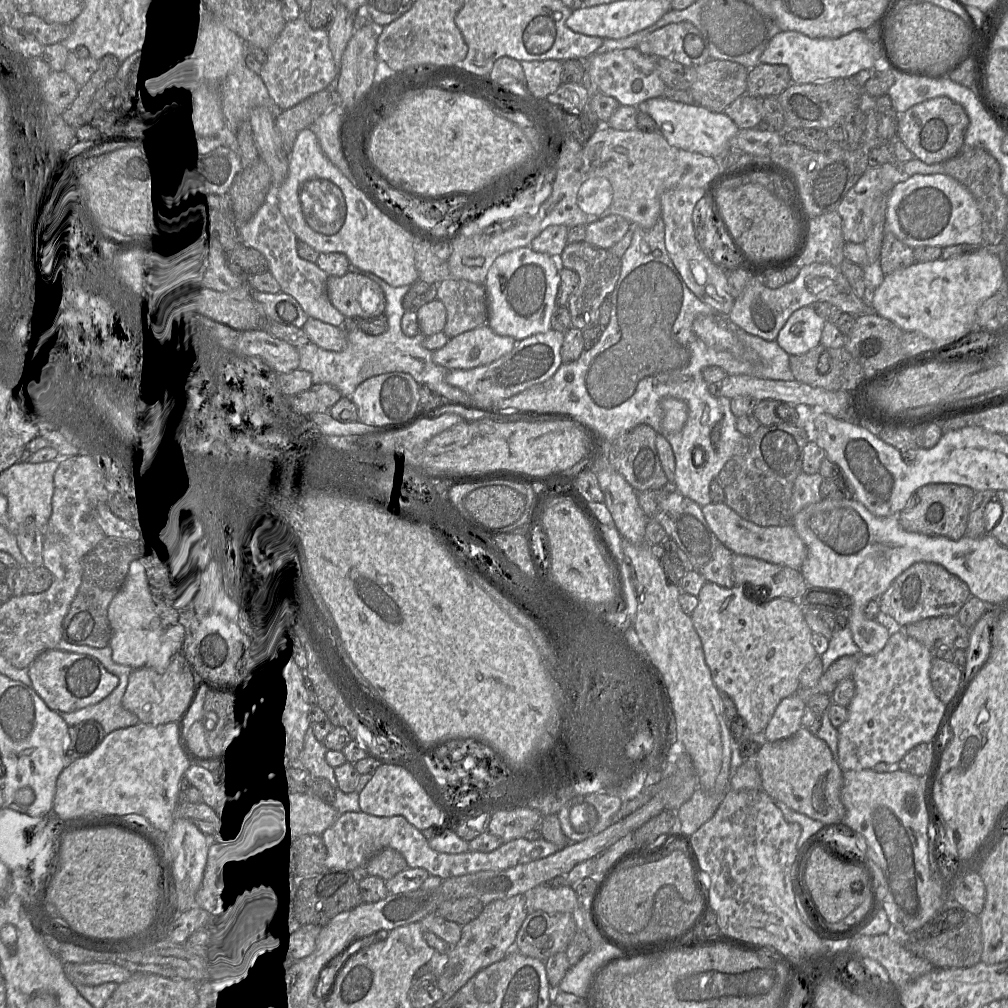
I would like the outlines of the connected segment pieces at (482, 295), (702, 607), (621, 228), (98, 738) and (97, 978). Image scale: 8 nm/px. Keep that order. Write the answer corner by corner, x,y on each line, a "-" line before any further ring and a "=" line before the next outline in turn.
448,277
437,285
436,297
446,309
443,332
449,339
487,323
488,301
484,286
=
706,582
697,597
699,602
691,619
700,637
712,680
721,693
727,694
734,701
748,730
754,735
762,735
778,704
798,691
801,672
817,656
811,643
812,631
804,619
804,610
797,600
774,598
766,601
757,592
753,594
742,585
724,588
=
617,215
606,216
585,226
584,242
601,249
610,249
622,240
630,223
=
87,720
69,728
68,748
66,750
66,766
77,759
86,757
95,751
105,738
100,723
=
110,962
65,964
65,972
75,985
89,986
107,982
120,984
132,976
129,970

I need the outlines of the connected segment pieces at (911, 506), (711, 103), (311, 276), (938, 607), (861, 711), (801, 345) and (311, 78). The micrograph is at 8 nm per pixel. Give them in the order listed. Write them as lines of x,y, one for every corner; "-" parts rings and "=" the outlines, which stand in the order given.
931,483
918,488
898,514
901,527
913,533
959,540
966,535
970,506
975,490
965,485
=
709,60
696,67
696,79
689,88
695,104
712,112
724,110
737,98
747,94
747,76
749,70
741,64
727,60
=
274,197
265,202
250,221
240,226
240,243
265,259
273,279
279,284
284,295
281,299
296,301
313,323
343,329
345,317
332,305
327,295
326,283
329,276
315,263
305,261
298,256
297,241
275,204
=
918,562
899,575
878,601
881,612
891,616
900,626
906,627
926,618
957,616
971,596
967,584
942,565
=
904,630
891,634
885,647
877,654
871,656
861,656
861,658
858,659
856,670
852,676
852,679
855,683
855,695
847,706
847,720
837,728
837,761
843,771
872,769
879,762
898,763
905,756
905,754
916,745
923,742
931,742
933,740
935,734
938,731
939,725
944,725
949,711
946,710
946,704
944,704
937,697
933,690
929,676
932,660
933,656
931,650
916,639
908,636
=
802,307
789,317
776,343
790,356
805,354
820,345
824,325
811,307
=
303,13
287,22
276,41
267,51
267,60
259,74
274,103
282,110
290,109
329,87
337,77
337,66
329,47
328,30
313,29

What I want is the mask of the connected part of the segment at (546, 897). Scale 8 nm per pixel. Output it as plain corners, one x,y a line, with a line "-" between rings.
539,885
525,896
528,913
572,913
579,906
579,896
570,886

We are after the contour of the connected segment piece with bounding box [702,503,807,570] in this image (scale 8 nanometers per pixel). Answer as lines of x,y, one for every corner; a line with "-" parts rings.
724,503
702,507
704,518
718,541
733,554
745,555
773,564
800,570
807,548
791,525
762,527
740,517

